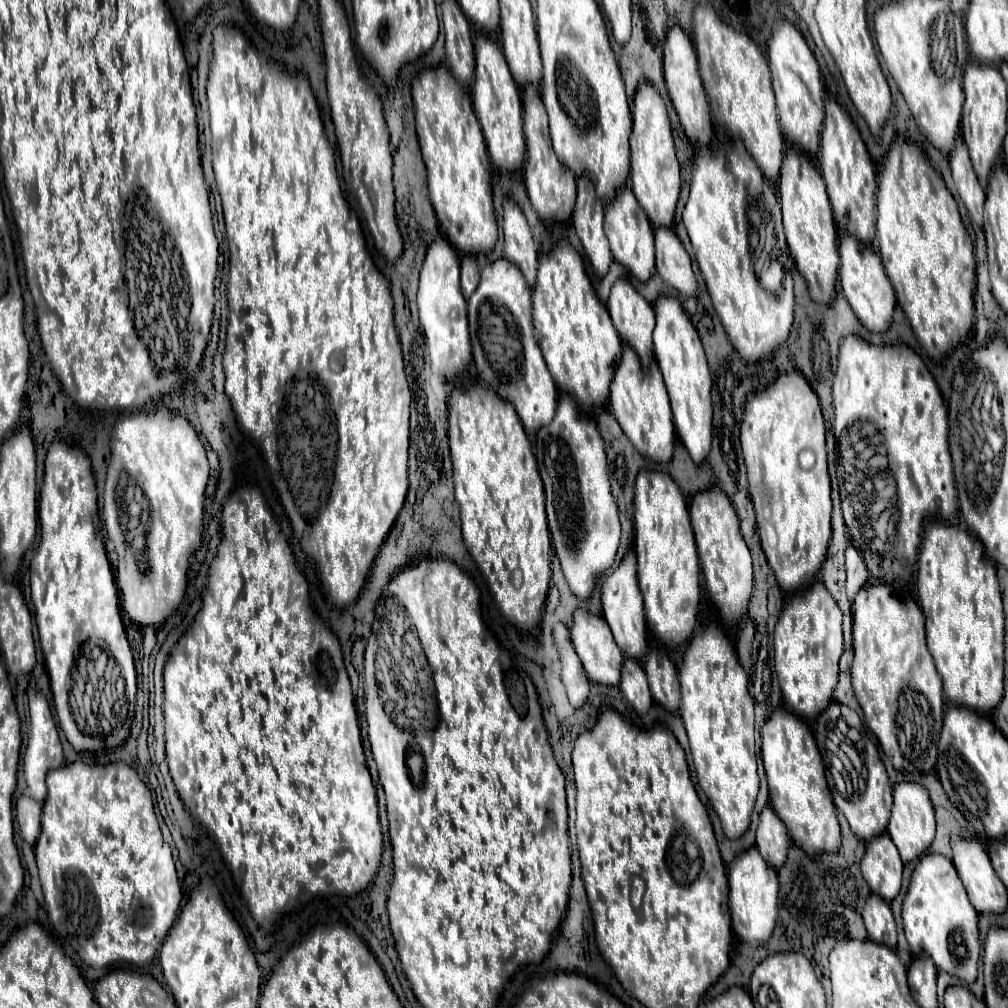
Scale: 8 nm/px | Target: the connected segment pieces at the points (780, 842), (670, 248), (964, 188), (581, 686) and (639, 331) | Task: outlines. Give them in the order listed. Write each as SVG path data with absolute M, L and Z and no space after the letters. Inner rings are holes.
M766 806L760 814L760 824L758 824L758 836L756 836L756 848L760 850L762 858L780 868L786 862L790 838L784 822L778 818L772 806Z
M654 228L656 238L656 270L662 280L674 286L682 296L696 294L696 278L692 270L692 260L682 246L680 238L672 228Z
M958 136L956 138L956 150L952 150L950 154L950 168L952 168L952 178L958 186L958 192L960 192L960 198L962 202L966 204L972 220L976 224L982 224L982 214L984 214L984 188L980 186L978 178L976 178L976 172L972 168L972 162L970 162L970 154L968 154L968 148L964 144L964 138Z
M556 624L552 634L554 634L554 644L556 644L556 650L560 656L562 682L566 686L568 700L574 708L580 708L588 696L588 676L578 660L578 654L574 652L568 628L564 624Z
M618 278L612 286L608 298L610 318L624 342L628 342L648 366L652 356L652 330L654 330L654 310L652 304L638 294L638 290L626 280Z

